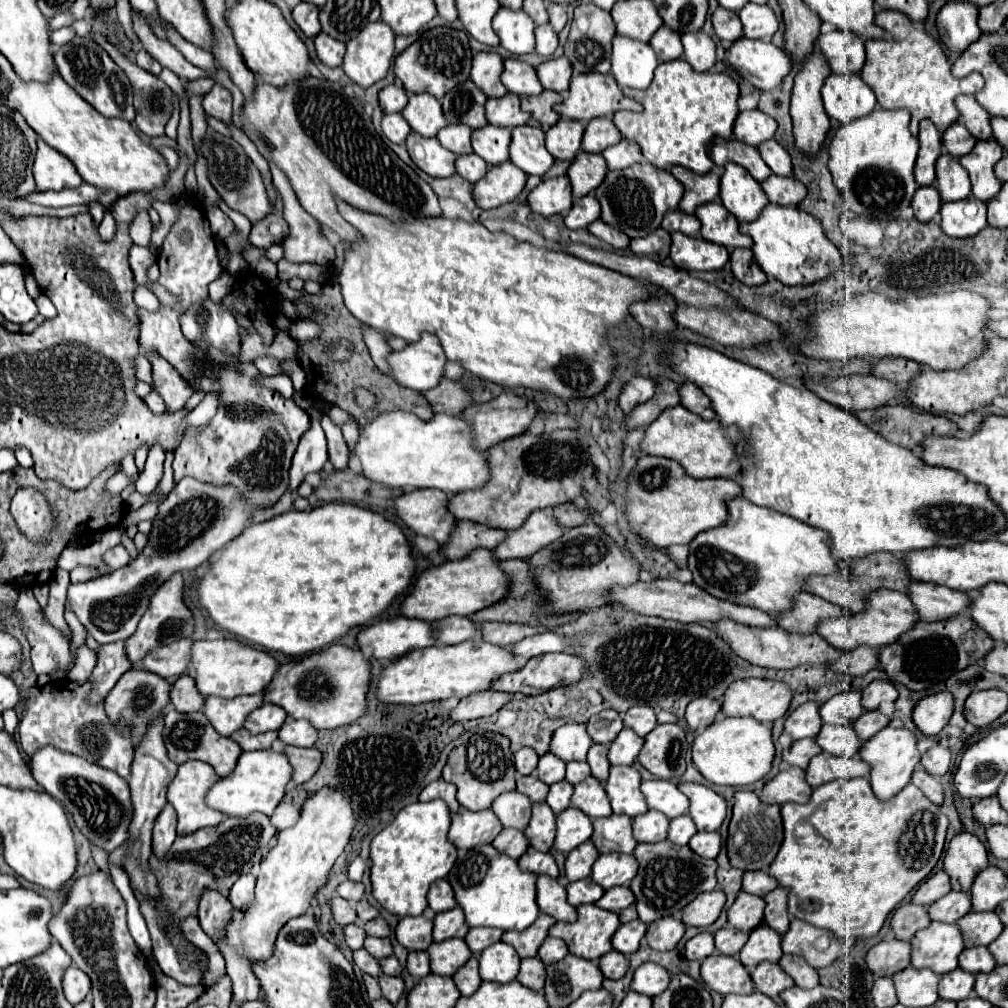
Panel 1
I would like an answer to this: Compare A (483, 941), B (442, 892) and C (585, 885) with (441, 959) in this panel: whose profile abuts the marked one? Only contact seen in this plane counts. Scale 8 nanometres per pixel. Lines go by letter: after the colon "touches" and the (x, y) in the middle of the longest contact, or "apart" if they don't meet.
A: touches (468, 947)
B: apart
C: apart

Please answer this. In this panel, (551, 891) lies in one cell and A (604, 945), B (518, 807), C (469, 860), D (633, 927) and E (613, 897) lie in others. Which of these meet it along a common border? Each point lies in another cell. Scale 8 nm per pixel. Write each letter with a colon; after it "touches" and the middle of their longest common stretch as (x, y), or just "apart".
A: touches (567, 921)
B: apart
C: touches (536, 894)
D: apart
E: apart

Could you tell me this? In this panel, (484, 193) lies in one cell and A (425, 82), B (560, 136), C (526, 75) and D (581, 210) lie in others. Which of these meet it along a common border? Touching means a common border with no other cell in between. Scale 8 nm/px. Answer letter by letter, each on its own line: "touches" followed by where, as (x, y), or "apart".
A: apart
B: apart
C: apart
D: apart

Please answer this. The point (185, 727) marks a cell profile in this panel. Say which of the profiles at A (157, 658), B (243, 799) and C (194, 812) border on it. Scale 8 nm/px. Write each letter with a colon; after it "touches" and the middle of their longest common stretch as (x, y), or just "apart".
A: apart
B: touches (234, 766)
C: touches (202, 761)

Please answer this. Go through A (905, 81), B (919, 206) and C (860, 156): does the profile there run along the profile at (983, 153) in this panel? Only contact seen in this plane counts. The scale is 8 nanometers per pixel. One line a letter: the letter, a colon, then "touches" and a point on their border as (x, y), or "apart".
A: apart
B: apart
C: apart

